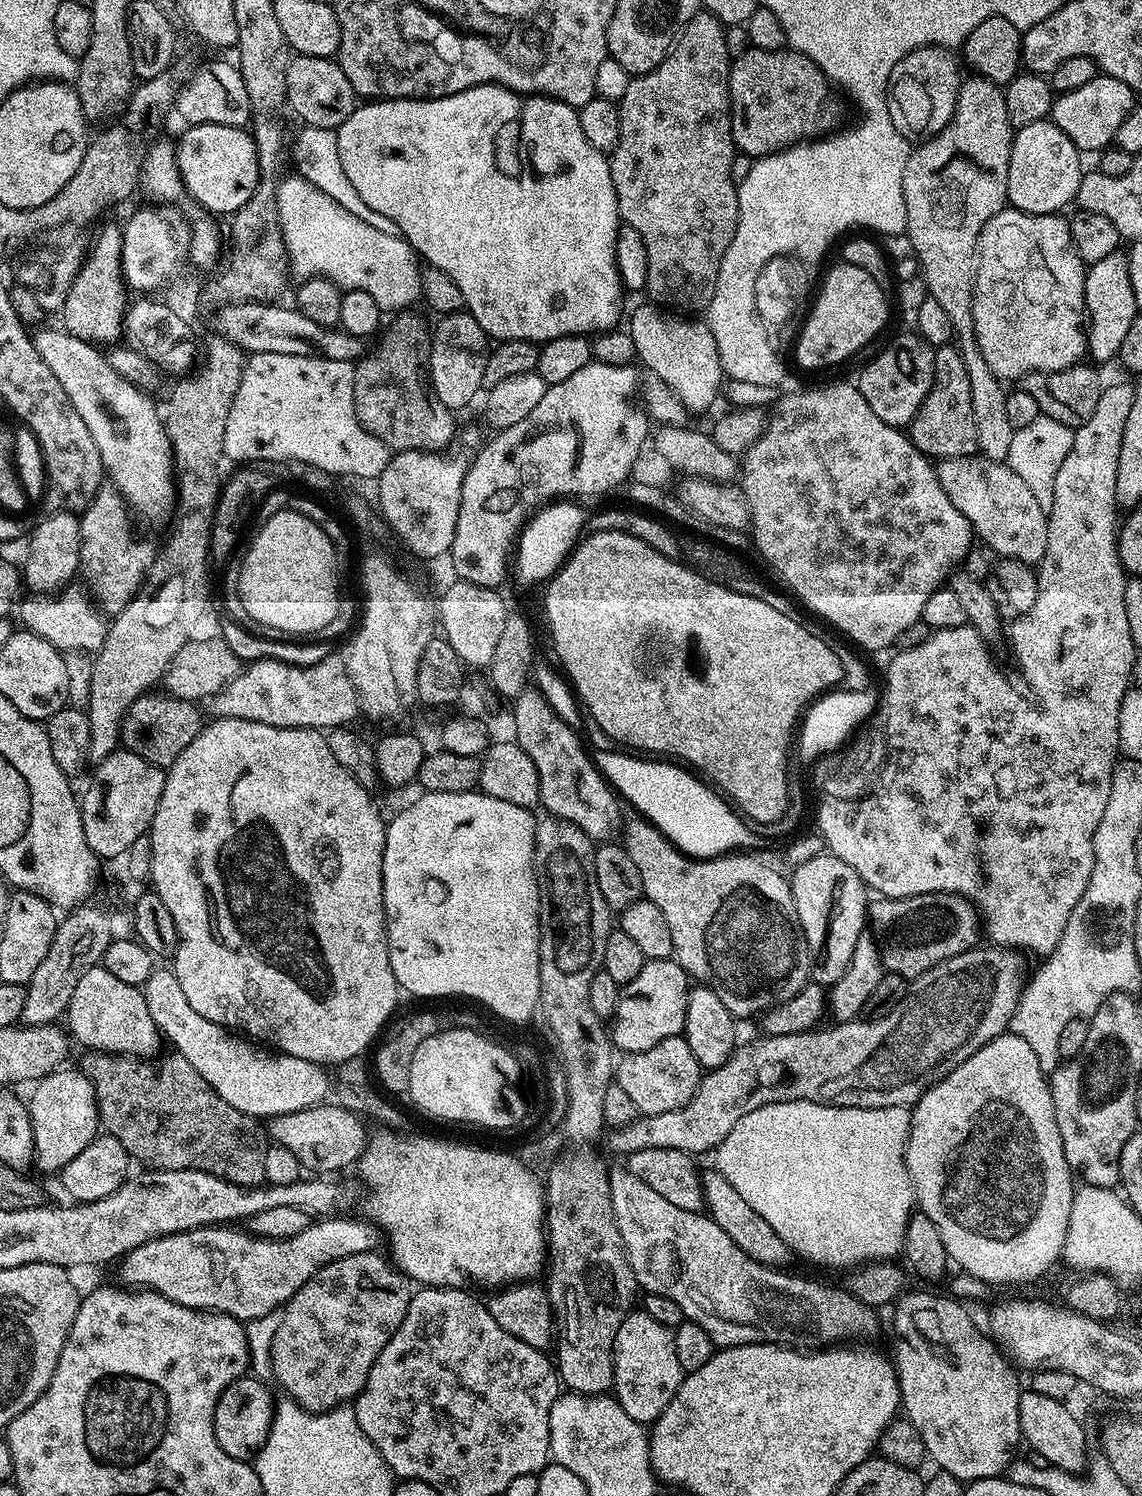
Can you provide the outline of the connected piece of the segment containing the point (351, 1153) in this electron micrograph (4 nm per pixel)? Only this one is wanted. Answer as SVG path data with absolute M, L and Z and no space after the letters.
M321 1102L312 1108L296 1113L271 1117L266 1132L273 1145L290 1150L298 1158L301 1169L312 1174L336 1174L339 1168L348 1168L357 1163L364 1154L370 1132L364 1129L365 1121L355 1112L340 1107L335 1102Z

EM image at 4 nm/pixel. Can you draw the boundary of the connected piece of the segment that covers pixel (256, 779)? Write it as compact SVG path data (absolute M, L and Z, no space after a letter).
M216 718L211 722L213 724L205 723L201 727L198 738L194 738L194 742L190 742L190 746L186 746L186 750L182 750L166 769L162 798L150 829L154 850L150 888L170 909L180 935L170 968L175 972L191 1009L210 1022L229 1030L239 1030L253 1041L321 1066L335 1066L355 1056L364 1056L367 1048L373 1047L372 1039L391 1018L396 999L402 996L390 966L388 931L384 921L382 866L388 833L386 816L372 801L373 793L362 787L354 774L334 758L323 731L266 726L242 718Z

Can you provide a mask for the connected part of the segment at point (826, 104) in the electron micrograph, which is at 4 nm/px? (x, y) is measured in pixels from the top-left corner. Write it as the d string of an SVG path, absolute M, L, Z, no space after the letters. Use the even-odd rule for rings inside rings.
M749 47L731 61L728 70L732 141L743 155L759 158L831 133L840 120L840 104L831 91L822 69L801 52Z

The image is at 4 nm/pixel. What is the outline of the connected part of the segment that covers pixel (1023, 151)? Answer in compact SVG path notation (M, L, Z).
M1051 119L1030 122L1030 126L1015 129L1008 163L1008 204L1026 214L1053 214L1063 213L1067 204L1071 205L1078 194L1082 167L1080 168L1082 153L1080 149L1058 130L1058 126Z

